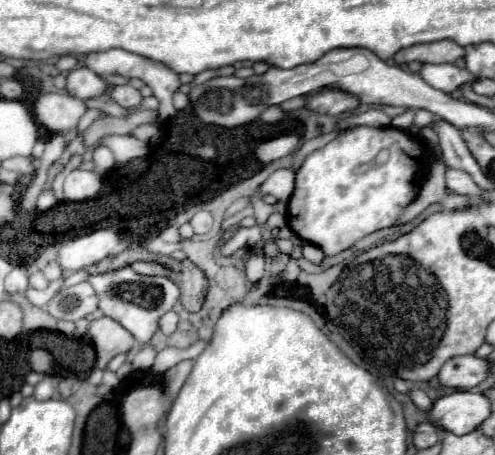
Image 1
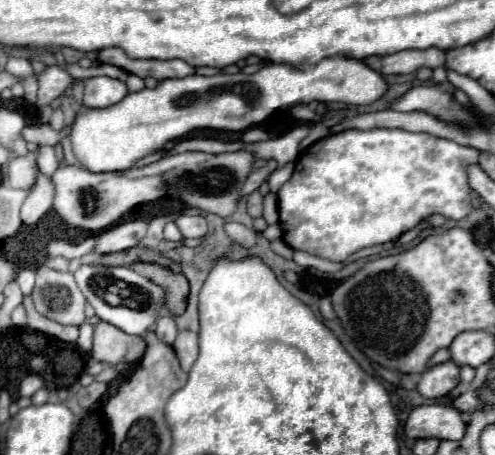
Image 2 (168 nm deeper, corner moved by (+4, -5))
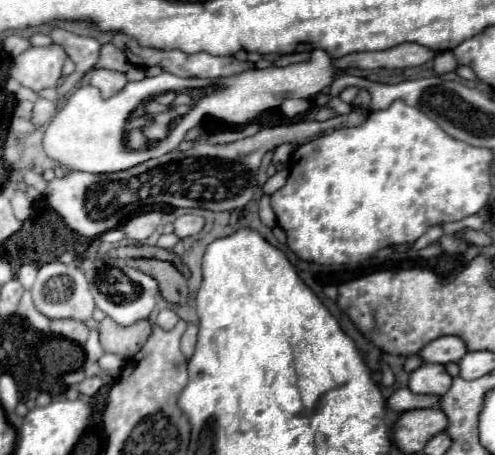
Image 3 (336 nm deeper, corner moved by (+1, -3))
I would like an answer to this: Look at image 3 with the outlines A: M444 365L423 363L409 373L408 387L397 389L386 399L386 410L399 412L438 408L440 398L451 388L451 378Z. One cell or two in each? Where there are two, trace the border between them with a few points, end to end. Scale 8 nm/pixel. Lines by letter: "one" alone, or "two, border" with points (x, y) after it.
A: two, border (407, 388), (419, 394), (436, 395), (439, 398)

